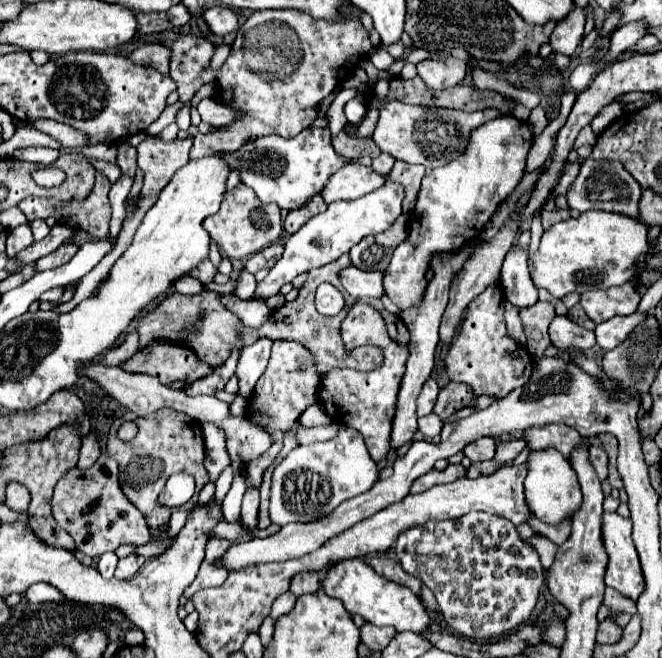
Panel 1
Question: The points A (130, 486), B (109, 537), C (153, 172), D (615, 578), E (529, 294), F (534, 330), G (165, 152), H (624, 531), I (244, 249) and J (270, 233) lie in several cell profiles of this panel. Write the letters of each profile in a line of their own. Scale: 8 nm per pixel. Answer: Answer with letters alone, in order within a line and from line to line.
A
B
C G
D H
E
F
I J

